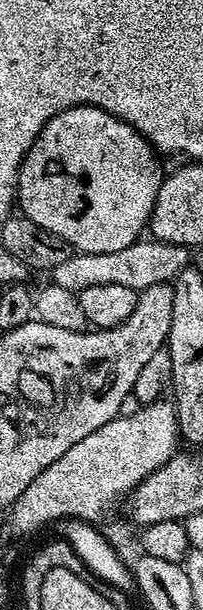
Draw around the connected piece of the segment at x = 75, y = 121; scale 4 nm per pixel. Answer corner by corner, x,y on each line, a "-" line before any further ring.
75,105
71,109
61,109
47,120
43,130
35,136
35,142
23,157
23,162
19,167
17,205
18,208
23,208
20,209
22,216
33,219
33,223
45,227
45,231
53,231
53,235
65,239
72,250
79,253
121,251
121,247
129,247
133,242
140,240
148,228
151,213
155,210
155,200
165,176
165,168
163,169
163,165
159,160
161,160
160,154
146,137
143,137
127,121
114,117
109,111
98,109
95,105

